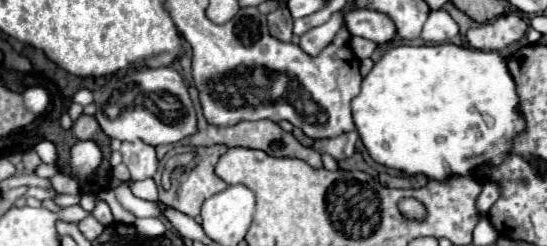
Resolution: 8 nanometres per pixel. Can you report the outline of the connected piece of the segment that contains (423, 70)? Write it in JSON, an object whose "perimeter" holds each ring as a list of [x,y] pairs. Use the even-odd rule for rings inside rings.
{"perimeter":[[[453,43],[421,45],[421,47],[395,45],[395,47],[387,49],[385,55],[373,65],[371,73],[363,79],[361,93],[353,99],[353,119],[355,119],[355,127],[359,131],[359,137],[365,145],[365,149],[369,151],[369,155],[373,157],[373,161],[377,161],[377,163],[381,163],[389,169],[397,169],[401,173],[407,173],[407,175],[425,175],[425,177],[435,179],[435,181],[451,179],[451,175],[471,177],[481,165],[497,167],[511,153],[515,137],[519,137],[525,131],[525,119],[519,111],[519,95],[517,95],[515,81],[511,79],[511,71],[507,67],[507,59],[503,55],[499,55],[497,51],[479,51],[479,49],[473,49],[473,47],[459,47],[459,45],[453,45]]]}

